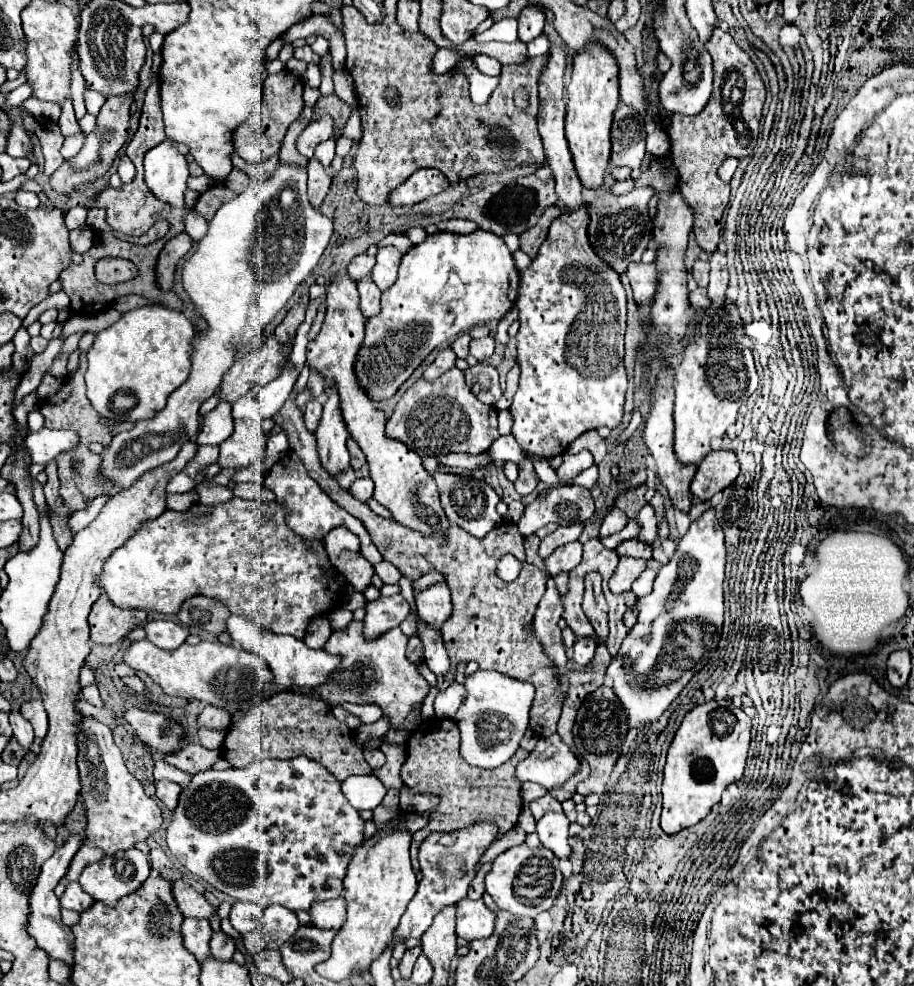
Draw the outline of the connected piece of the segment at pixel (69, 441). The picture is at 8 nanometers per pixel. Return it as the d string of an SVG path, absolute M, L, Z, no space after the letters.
M41 428L25 438L25 454L33 464L47 464L59 454L71 452L77 446L77 434L71 430Z

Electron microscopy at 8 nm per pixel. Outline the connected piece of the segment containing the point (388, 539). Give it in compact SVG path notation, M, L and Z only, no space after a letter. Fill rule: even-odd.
M295 394L289 396L281 412L275 416L275 422L283 426L283 430L287 432L291 450L297 452L297 456L301 456L309 476L327 492L331 500L335 500L341 508L345 508L349 514L353 514L363 522L363 526L369 530L373 538L373 544L379 548L379 552L387 562L395 564L401 570L401 574L407 576L409 580L421 578L431 568L437 568L445 574L445 582L451 590L453 611L449 619L443 622L441 632L453 668L447 678L443 676L437 678L439 690L451 684L457 662L475 660L483 670L497 670L511 678L531 682L535 686L535 698L530 709L529 728L539 736L551 736L553 732L557 732L557 720L561 714L561 696L563 696L561 682L557 680L557 676L553 676L553 664L545 660L545 654L541 652L541 646L537 644L533 632L527 632L527 626L533 622L533 614L545 592L547 574L525 560L523 550L525 538L519 534L517 526L501 522L485 538L469 536L469 532L465 532L463 528L451 526L445 542L439 538L425 538L415 530L409 530L393 520L377 516L367 504L361 504L347 490L343 490L337 484L337 480L325 476L325 470L321 468L321 464L317 464L315 434L311 434L303 424L303 414L295 406ZM505 554L513 554L519 562L523 562L521 574L513 582L503 582L497 576L497 562Z

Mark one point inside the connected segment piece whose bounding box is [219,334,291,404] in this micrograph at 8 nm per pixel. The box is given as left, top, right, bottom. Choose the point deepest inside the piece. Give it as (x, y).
(261, 366)

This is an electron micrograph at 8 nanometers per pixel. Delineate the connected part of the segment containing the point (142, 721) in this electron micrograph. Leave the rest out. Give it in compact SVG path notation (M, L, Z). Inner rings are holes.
M125 706L123 718L129 722L135 736L143 740L151 750L159 754L181 750L185 736L183 728L177 722L167 720L163 714L145 712L135 706Z

